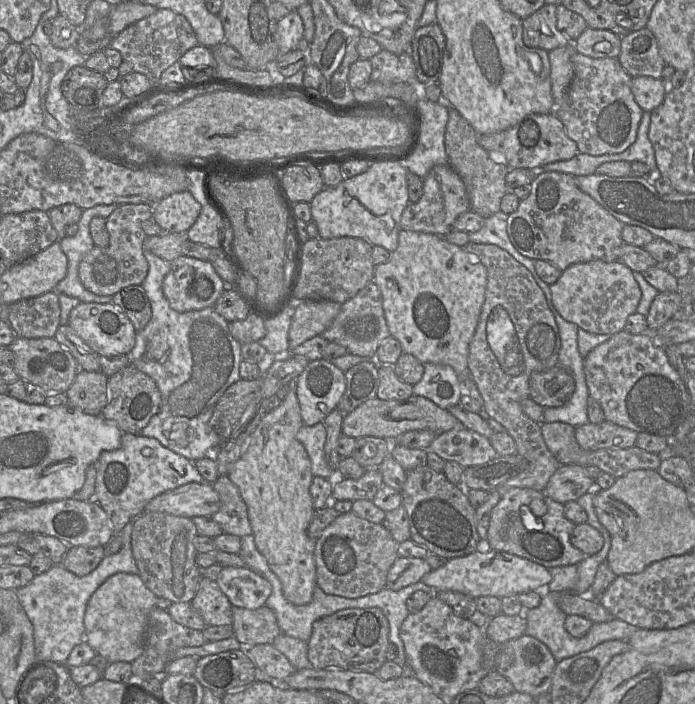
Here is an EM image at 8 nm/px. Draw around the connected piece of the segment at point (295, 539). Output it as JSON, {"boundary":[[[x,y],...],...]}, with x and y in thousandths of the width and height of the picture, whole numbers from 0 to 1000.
{"boundary":[[[424,541],[424,550],[417,553],[409,570],[377,594],[353,643],[327,675],[344,695],[355,719],[371,783],[403,824],[409,848],[423,859],[445,857],[456,831],[452,791],[455,766],[443,760],[453,727],[446,702],[452,675],[446,649],[427,624],[436,602]]]}

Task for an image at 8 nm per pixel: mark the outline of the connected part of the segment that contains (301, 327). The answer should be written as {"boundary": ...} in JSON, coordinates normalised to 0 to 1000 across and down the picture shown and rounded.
{"boundary":[[[475,426],[424,428],[424,446],[416,469],[416,497],[475,464],[491,432]]]}

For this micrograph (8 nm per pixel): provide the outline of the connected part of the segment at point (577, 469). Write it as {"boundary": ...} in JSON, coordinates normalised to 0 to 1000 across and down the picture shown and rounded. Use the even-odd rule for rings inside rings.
{"boundary":[[[806,661],[793,676],[781,699],[801,713],[813,716],[829,712],[833,706],[853,697],[856,683],[843,672],[842,663],[833,661]]]}

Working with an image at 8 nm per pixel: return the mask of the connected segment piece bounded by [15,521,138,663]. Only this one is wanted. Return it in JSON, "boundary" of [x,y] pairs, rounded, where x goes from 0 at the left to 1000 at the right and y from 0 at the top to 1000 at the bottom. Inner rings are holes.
{"boundary":[[[184,741],[174,753],[173,781],[153,788],[128,815],[112,818],[89,803],[76,803],[69,811],[49,818],[47,824],[22,838],[24,849],[47,888],[52,935],[81,942],[95,942],[104,922],[122,909],[121,874],[125,857],[137,838],[158,818],[170,813],[199,815],[190,787],[191,744]]]}

